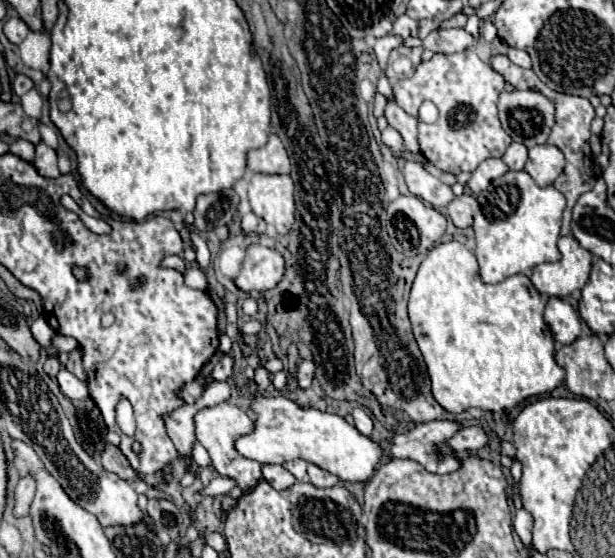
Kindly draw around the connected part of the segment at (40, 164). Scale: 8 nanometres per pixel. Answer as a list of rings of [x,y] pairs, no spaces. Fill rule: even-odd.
[[[43,141],[37,145],[37,153],[35,153],[35,161],[33,161],[35,169],[49,179],[59,177],[59,169],[57,169],[57,153],[55,149],[51,149],[49,145],[45,145]]]

